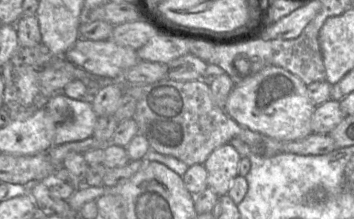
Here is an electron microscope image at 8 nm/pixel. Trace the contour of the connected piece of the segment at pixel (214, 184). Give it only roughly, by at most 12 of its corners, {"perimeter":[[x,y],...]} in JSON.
{"perimeter":[[230,144],[203,164],[207,186],[219,197],[238,176],[241,157]]}

